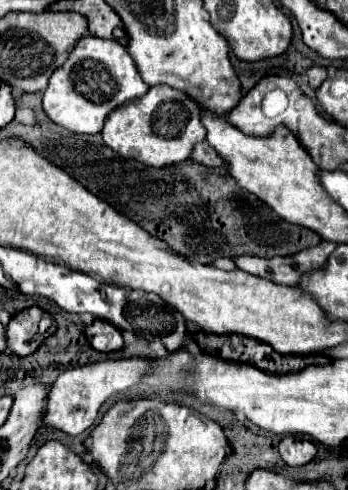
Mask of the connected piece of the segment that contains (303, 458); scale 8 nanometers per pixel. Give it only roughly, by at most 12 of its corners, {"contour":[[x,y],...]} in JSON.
{"contour":[[285,436],[279,442],[281,460],[303,466],[317,456],[311,440]]}

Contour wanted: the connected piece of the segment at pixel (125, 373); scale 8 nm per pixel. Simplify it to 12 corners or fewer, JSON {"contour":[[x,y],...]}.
{"contour":[[141,358],[65,370],[43,422],[71,436],[103,402],[139,384]]}

